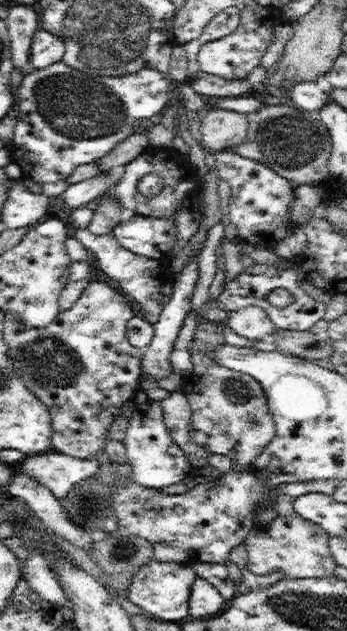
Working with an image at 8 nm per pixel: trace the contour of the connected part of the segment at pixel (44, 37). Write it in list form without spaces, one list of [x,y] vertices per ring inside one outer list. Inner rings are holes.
[[[45,28],[35,32],[28,61],[28,72],[48,68],[48,66],[63,60],[65,44],[62,38],[54,36]]]

